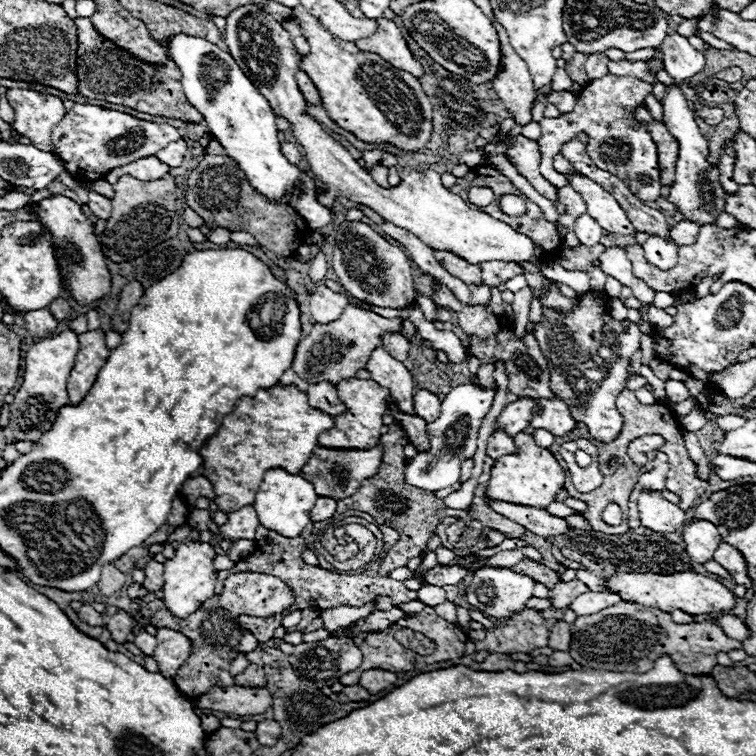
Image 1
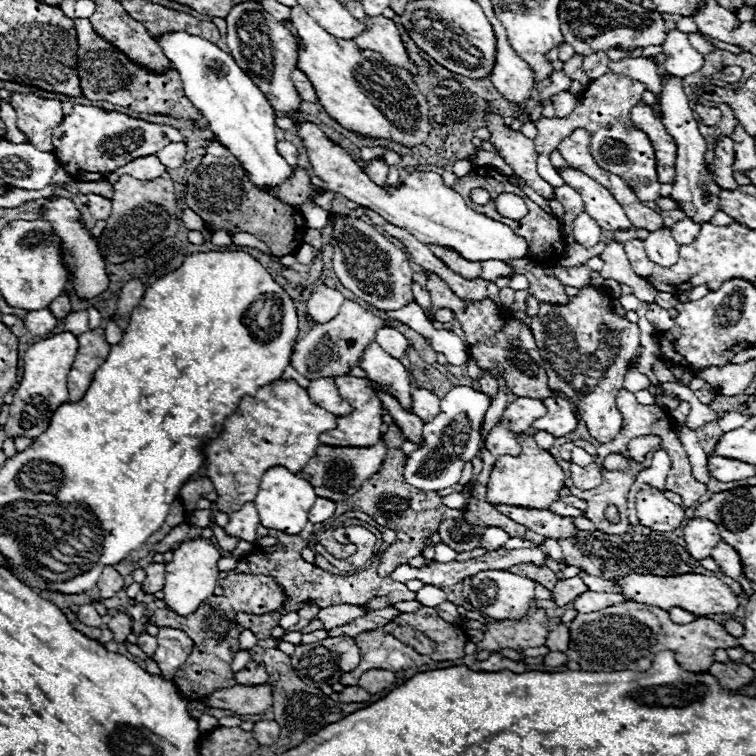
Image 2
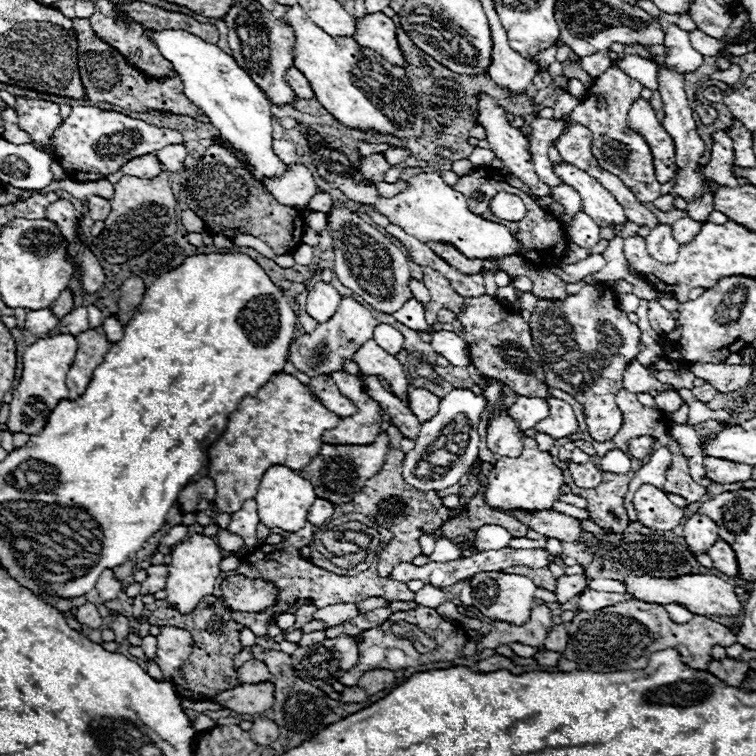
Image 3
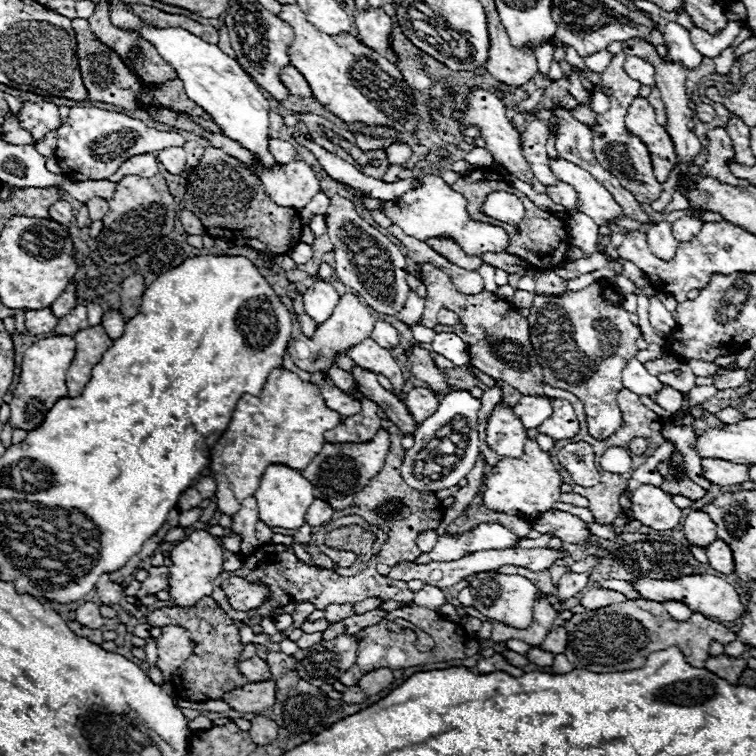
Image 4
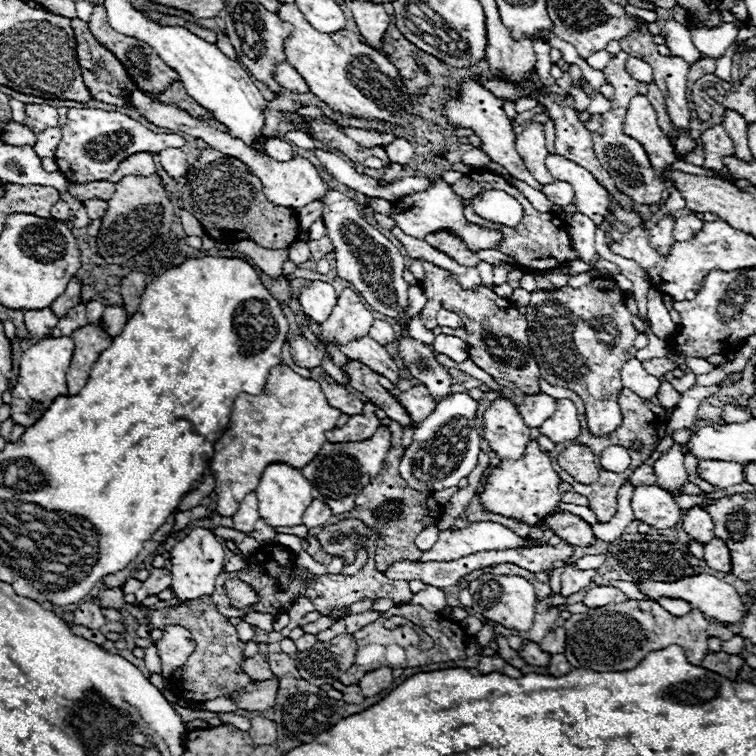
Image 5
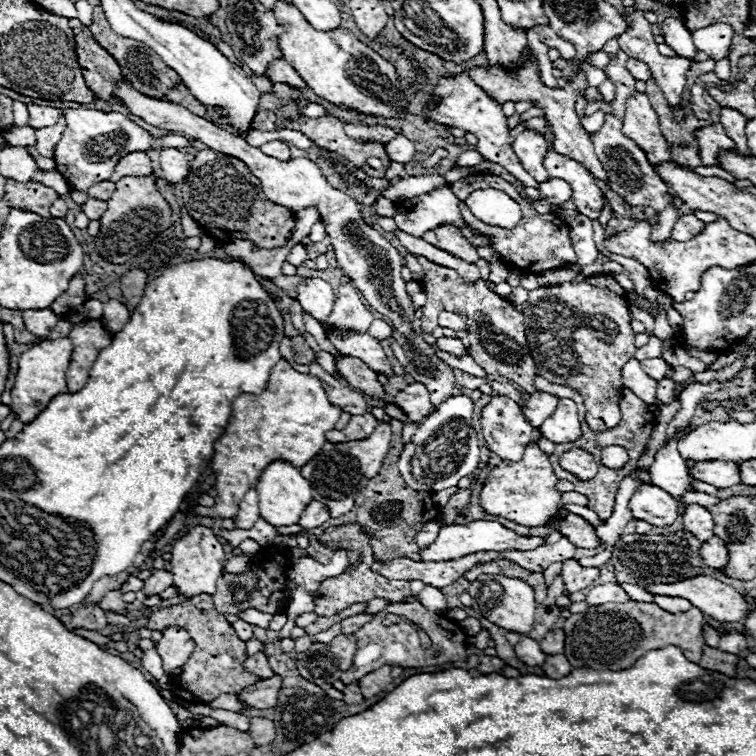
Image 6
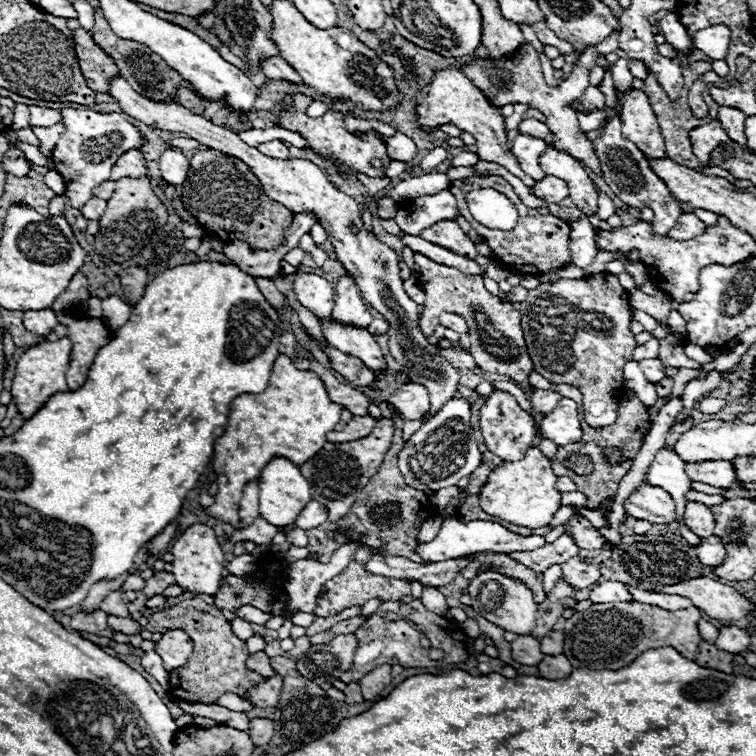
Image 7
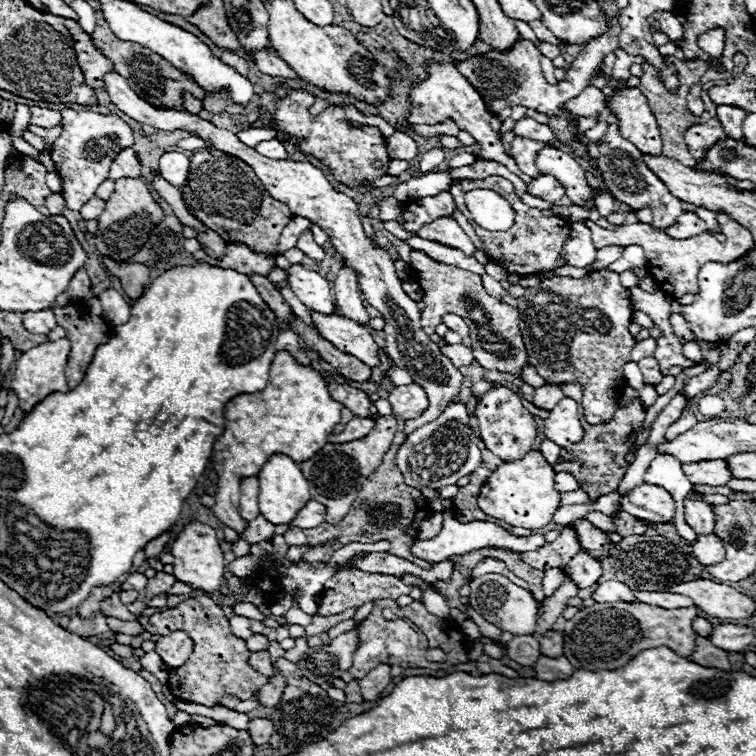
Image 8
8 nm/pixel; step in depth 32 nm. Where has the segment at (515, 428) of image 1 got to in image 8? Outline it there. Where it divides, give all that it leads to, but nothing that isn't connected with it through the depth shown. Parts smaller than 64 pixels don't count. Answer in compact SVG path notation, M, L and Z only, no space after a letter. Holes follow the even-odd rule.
M550 384L546 388L536 388L534 396L532 396L532 404L540 410L552 410L560 400L564 398L564 394L560 392L558 384Z

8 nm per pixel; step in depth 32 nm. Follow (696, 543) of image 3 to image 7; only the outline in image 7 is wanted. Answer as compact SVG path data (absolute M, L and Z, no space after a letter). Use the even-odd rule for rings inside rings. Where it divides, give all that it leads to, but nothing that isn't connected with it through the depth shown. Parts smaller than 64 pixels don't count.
M686 502L686 514L684 514L684 524L698 536L698 538L708 538L714 530L714 516L710 508L698 502Z

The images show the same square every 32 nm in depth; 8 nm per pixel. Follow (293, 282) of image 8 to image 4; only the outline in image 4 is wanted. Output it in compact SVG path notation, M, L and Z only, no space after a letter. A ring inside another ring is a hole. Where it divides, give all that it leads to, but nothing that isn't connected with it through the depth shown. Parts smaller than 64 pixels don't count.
M320 280L304 292L304 310L318 324L322 324L332 316L338 300L340 300L340 294L332 288L332 284Z

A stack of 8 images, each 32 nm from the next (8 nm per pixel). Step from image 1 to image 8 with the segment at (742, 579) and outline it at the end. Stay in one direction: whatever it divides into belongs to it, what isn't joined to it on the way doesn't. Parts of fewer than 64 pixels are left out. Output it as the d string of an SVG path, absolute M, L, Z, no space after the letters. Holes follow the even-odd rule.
M708 534L708 536L698 536L698 540L692 544L694 548L694 556L704 564L704 566L712 566L712 564L720 564L726 556L724 544L716 534Z

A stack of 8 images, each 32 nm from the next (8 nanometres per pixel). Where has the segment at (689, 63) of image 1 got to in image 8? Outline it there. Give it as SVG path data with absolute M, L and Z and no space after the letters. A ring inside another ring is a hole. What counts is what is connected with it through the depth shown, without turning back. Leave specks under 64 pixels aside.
M662 12L658 20L660 20L660 24L662 24L662 32L670 38L670 42L676 44L678 40L682 40L684 28L682 28L682 24L678 22L678 18L676 18L674 12Z

